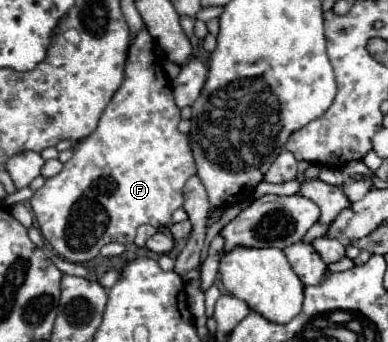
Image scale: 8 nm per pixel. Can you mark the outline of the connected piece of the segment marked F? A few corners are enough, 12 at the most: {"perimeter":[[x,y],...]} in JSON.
{"perimeter":[[142,29],[96,131],[30,199],[62,259],[164,227],[196,173]]}

